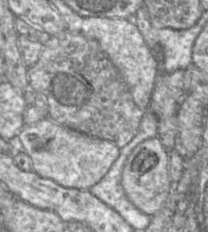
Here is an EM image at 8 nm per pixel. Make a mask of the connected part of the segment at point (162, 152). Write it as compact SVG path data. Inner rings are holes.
M158 136L138 144L127 158L122 171L121 185L128 199L143 213L153 216L168 201L172 181L168 171L169 151Z

